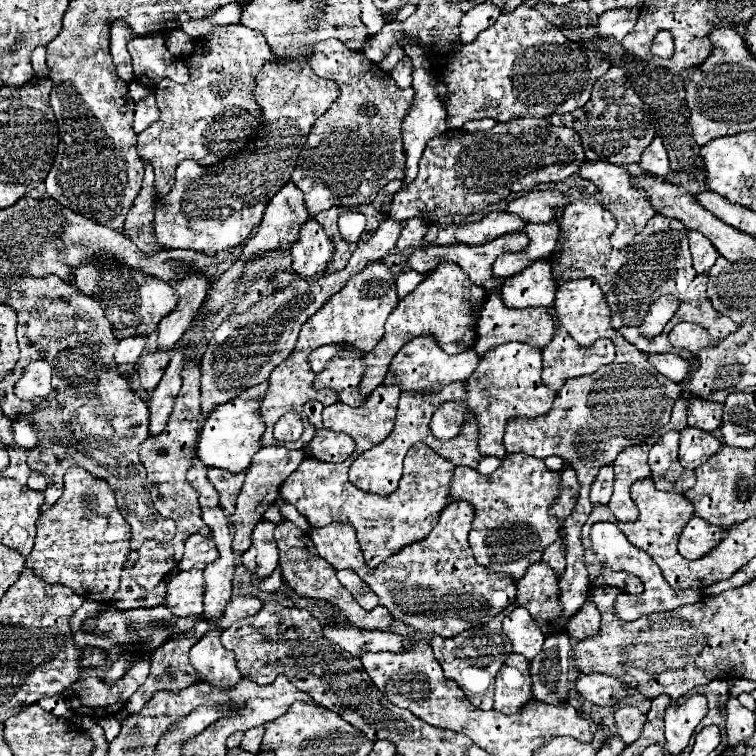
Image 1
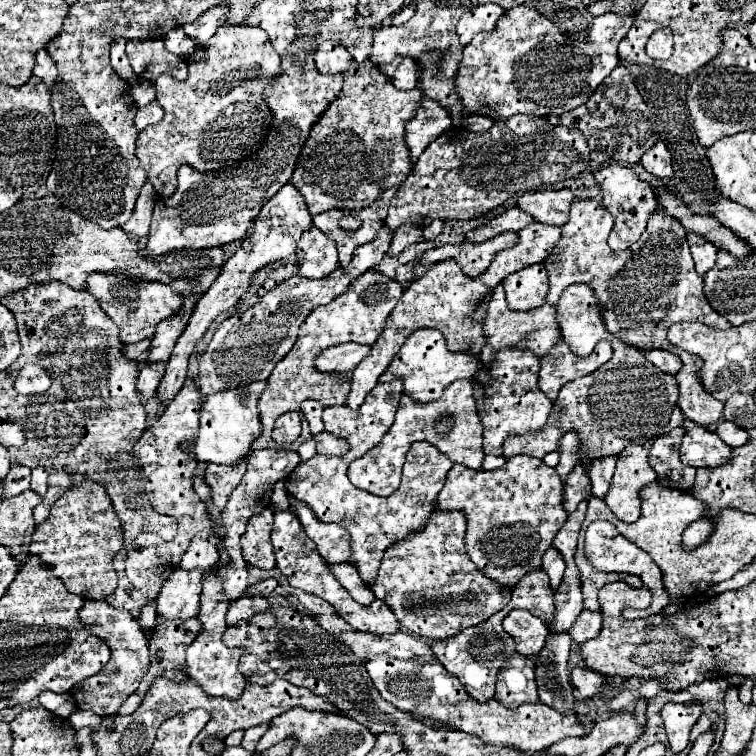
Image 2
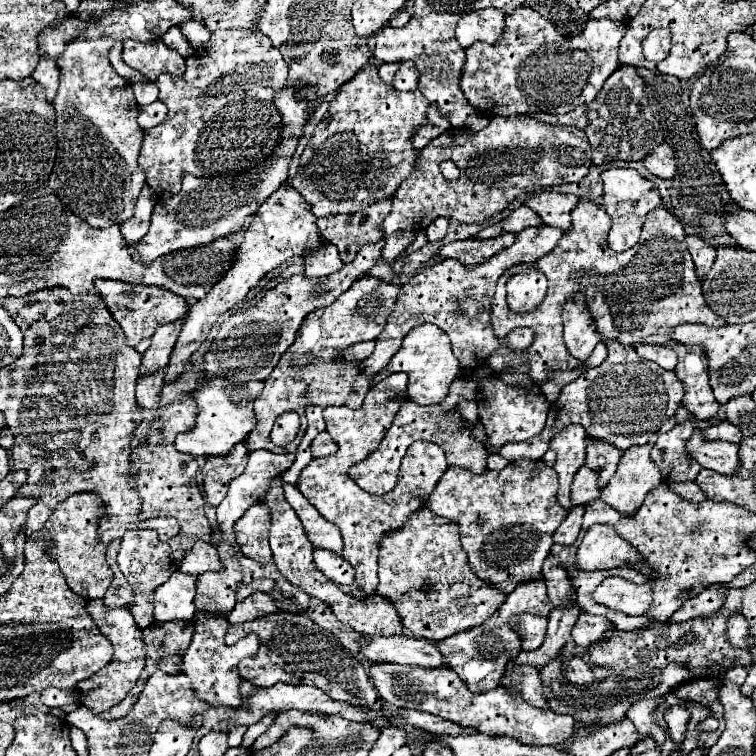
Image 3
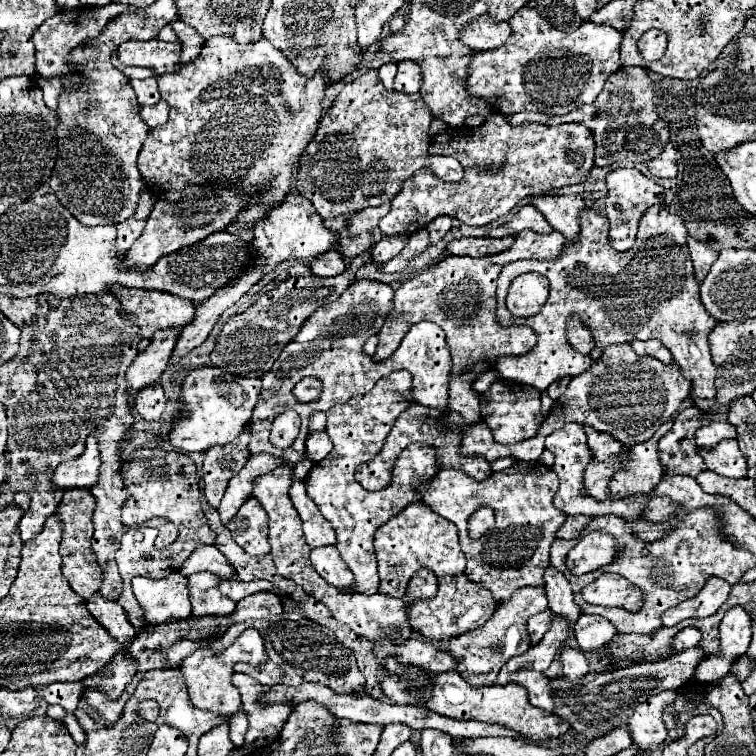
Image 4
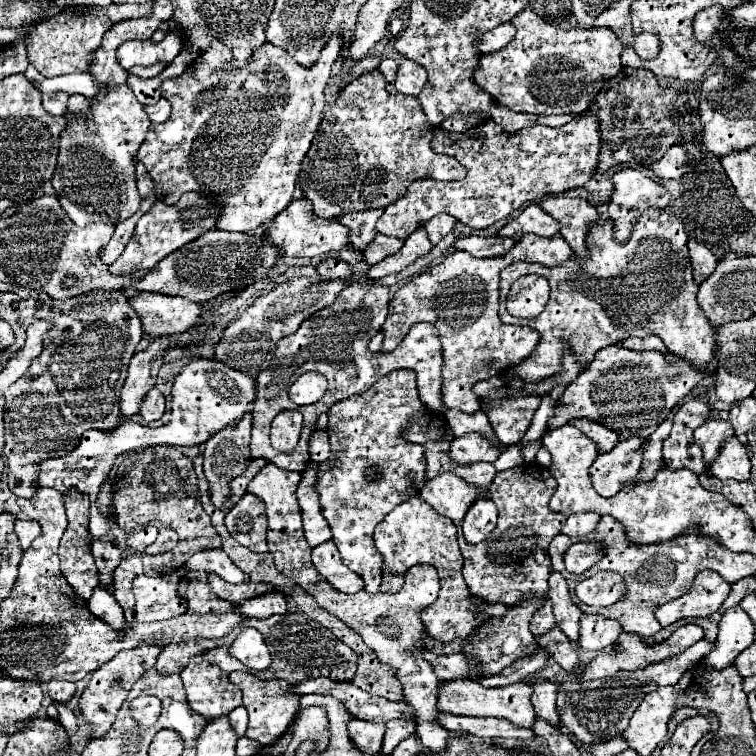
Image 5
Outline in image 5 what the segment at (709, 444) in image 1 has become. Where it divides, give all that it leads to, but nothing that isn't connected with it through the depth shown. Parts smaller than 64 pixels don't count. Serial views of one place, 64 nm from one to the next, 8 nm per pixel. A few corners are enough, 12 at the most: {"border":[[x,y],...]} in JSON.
{"border":[[736,436],[708,468],[720,480],[748,480],[750,458]]}

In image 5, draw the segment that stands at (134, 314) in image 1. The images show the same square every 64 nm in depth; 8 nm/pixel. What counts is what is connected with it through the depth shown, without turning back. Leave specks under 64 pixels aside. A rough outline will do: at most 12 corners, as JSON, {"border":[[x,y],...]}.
{"border":[[158,292],[128,302],[150,338],[182,334],[202,304]]}

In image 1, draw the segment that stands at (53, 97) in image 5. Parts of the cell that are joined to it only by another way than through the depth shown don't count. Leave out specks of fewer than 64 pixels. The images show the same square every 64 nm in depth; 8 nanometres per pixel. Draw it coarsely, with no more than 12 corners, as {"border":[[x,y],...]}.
{"border":[[46,48],[32,50],[32,68],[36,76],[50,74],[46,64]]}

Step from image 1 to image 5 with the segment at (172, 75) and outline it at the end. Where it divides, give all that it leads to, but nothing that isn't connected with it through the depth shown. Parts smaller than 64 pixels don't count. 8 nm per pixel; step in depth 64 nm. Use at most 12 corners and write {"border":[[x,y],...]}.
{"border":[[170,32],[162,42],[124,42],[116,58],[126,70],[136,65],[170,66],[182,40]]}

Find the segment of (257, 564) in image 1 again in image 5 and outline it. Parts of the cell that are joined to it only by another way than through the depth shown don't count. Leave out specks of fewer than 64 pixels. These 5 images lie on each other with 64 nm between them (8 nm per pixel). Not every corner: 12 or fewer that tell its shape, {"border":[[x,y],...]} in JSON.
{"border":[[246,494],[224,520],[232,538],[268,552],[266,508]]}

